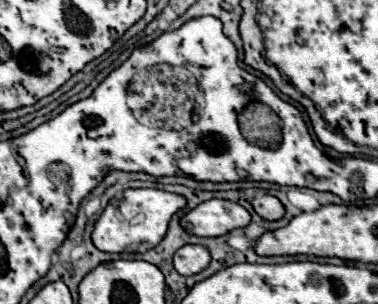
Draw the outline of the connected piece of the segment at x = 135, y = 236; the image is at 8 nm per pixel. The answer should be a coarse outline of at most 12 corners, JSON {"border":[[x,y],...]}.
{"border":[[128,188],[96,220],[102,252],[146,252],[184,206],[180,194]]}

